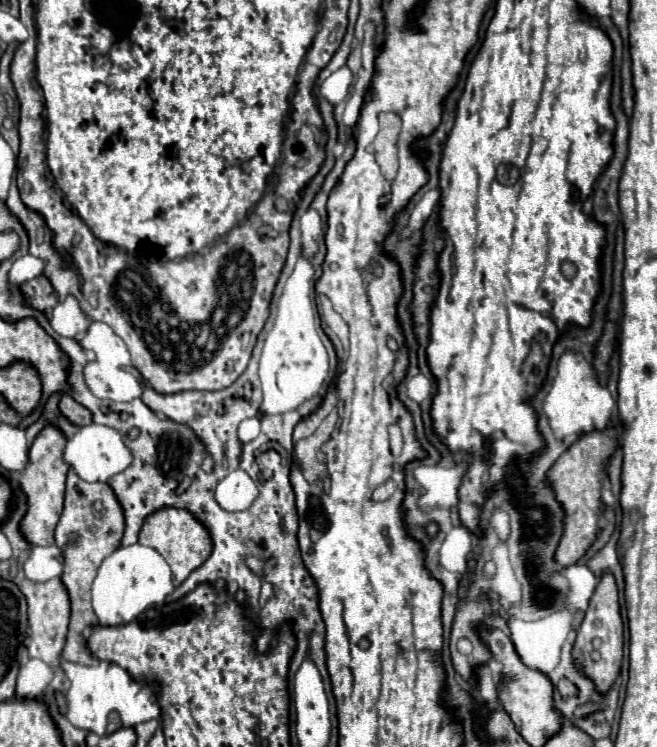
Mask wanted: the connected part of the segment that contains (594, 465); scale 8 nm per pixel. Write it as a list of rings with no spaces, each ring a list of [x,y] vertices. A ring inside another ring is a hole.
[[[608,426],[602,432],[586,434],[578,442],[574,442],[546,474],[546,480],[554,490],[556,500],[564,508],[564,534],[554,554],[554,560],[564,568],[576,564],[598,536],[598,518],[602,514],[602,498],[600,498],[602,476],[616,444],[618,444],[618,428],[614,426]]]

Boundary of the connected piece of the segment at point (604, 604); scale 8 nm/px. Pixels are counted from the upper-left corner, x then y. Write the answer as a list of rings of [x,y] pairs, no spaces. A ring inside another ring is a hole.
[[[604,574],[590,598],[586,616],[578,628],[578,636],[572,648],[574,664],[594,680],[594,686],[598,692],[606,694],[610,686],[614,684],[620,666],[622,666],[622,656],[624,656],[624,624],[620,618],[620,604],[618,604],[618,590],[612,574]]]

